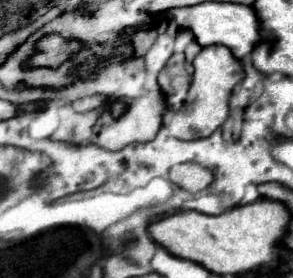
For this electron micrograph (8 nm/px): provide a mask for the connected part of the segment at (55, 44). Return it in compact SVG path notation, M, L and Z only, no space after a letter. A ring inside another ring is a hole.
M46 34L42 36L32 56L22 62L24 70L36 70L36 68L60 68L64 62L72 60L80 50L84 50L84 42L78 38L64 38L62 34Z

